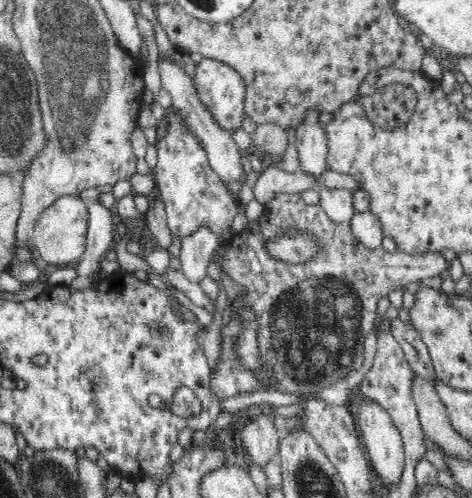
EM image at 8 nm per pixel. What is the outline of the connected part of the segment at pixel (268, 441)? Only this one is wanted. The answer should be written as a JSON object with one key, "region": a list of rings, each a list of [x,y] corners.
{"region":[[[258,414],[241,430],[242,446],[252,461],[263,468],[276,454],[279,433],[272,422],[273,415]]]}

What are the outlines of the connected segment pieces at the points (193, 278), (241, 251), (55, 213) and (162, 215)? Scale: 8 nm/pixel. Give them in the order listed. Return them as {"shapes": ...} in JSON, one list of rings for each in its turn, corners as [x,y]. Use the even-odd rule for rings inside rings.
{"shapes":[[[[206,226],[181,239],[182,249],[179,255],[182,261],[181,269],[189,281],[200,284],[207,276],[207,267],[213,251],[220,246],[221,238]]],[[[281,193],[265,204],[262,216],[248,222],[242,232],[234,235],[223,250],[224,260],[221,260],[222,271],[236,284],[242,286],[246,293],[234,299],[231,303],[231,320],[222,327],[220,332],[220,351],[218,366],[211,372],[209,380],[210,390],[216,400],[224,400],[244,392],[286,392],[286,393],[317,393],[323,388],[332,388],[346,376],[349,370],[362,372],[364,358],[363,342],[370,330],[374,330],[378,301],[388,293],[406,286],[416,288],[425,279],[438,277],[452,262],[445,260],[442,252],[428,251],[425,253],[407,253],[397,248],[395,252],[387,252],[383,247],[368,248],[361,244],[354,236],[351,220],[336,223],[330,219],[319,206],[310,206],[304,202],[300,193]],[[286,226],[303,226],[304,230],[311,230],[320,242],[323,242],[323,251],[318,259],[310,264],[290,265],[278,263],[265,254],[262,242],[277,236],[278,230]],[[249,311],[255,315],[253,322],[257,323],[257,340],[260,364],[263,371],[258,368],[244,367],[236,355],[239,337],[246,324],[243,324],[242,312]]],[[[65,195],[49,205],[33,226],[33,243],[37,261],[44,265],[68,266],[79,263],[87,248],[88,209],[76,195]]],[[[156,186],[154,190],[148,194],[149,208],[145,214],[145,226],[150,230],[152,237],[157,241],[158,245],[164,249],[171,246],[171,231],[168,228],[166,215],[166,205],[161,200],[160,191]]]]}

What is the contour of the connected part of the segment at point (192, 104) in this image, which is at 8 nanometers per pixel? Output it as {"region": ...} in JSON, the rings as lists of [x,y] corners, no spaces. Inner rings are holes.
{"region":[[[158,56],[158,71],[161,78],[161,88],[168,90],[171,94],[172,108],[179,112],[179,116],[185,120],[185,124],[203,144],[207,152],[210,169],[212,169],[224,183],[231,183],[232,181],[246,181],[247,173],[242,169],[240,158],[244,152],[240,146],[235,143],[230,131],[226,131],[220,123],[214,119],[214,115],[210,113],[210,109],[202,103],[202,99],[196,93],[194,87],[194,79],[189,77],[184,67],[178,66],[173,60],[167,58],[159,58]]]}

